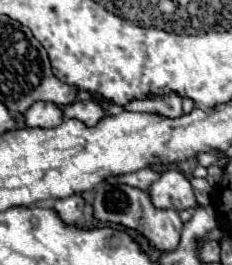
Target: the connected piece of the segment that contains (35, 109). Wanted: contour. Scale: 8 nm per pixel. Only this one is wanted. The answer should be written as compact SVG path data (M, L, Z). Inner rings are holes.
M42 101L34 103L26 111L24 119L26 119L28 127L40 127L40 129L54 129L64 121L62 109L58 109L58 105L50 105L50 103L42 103Z

